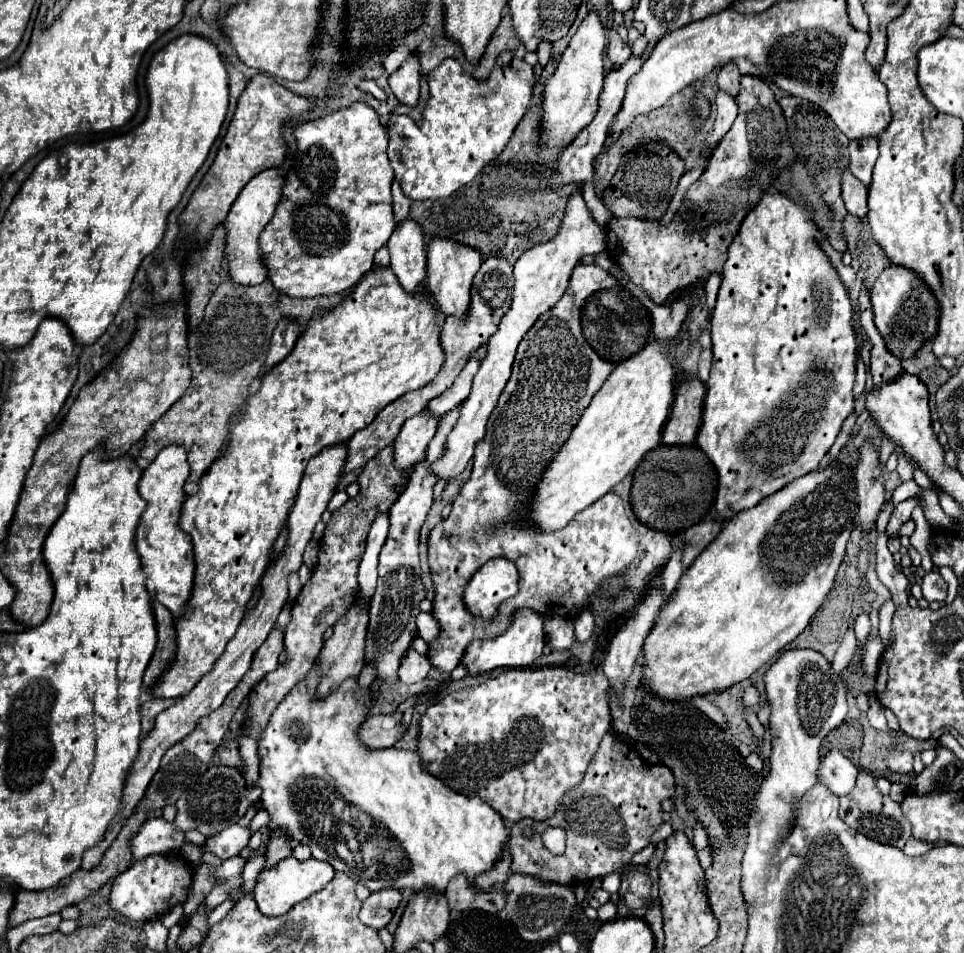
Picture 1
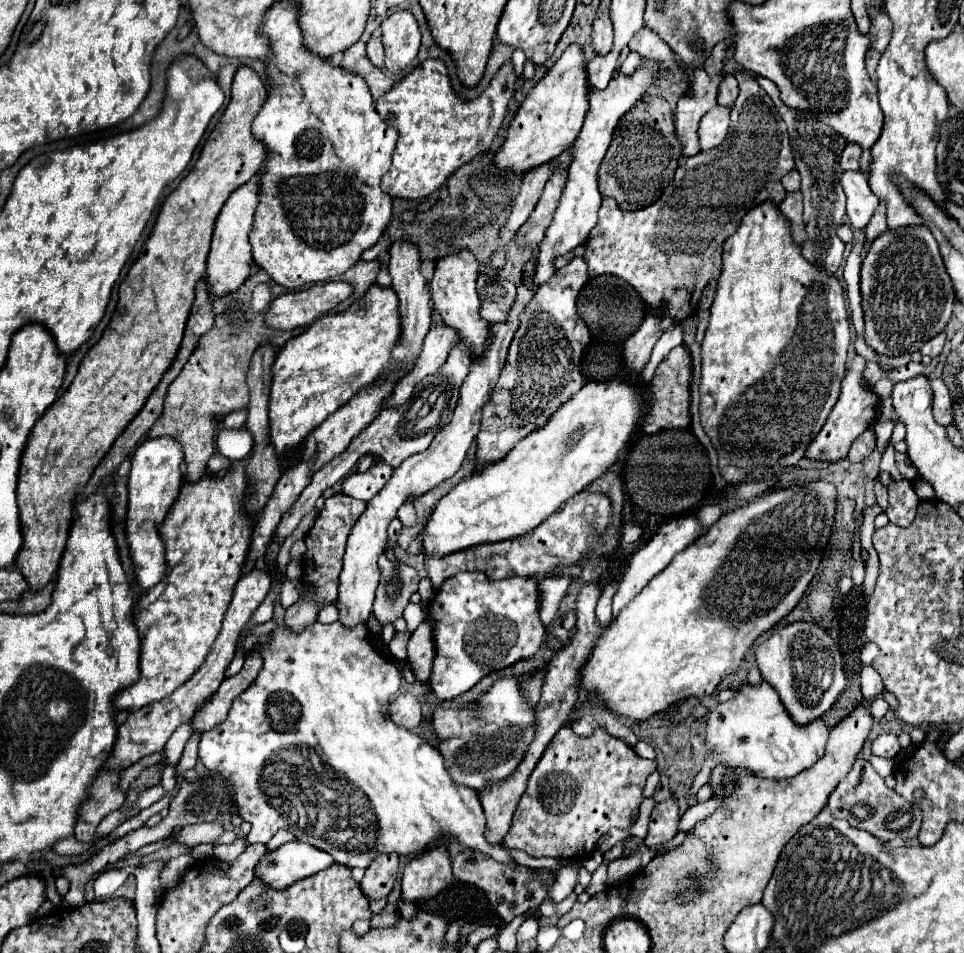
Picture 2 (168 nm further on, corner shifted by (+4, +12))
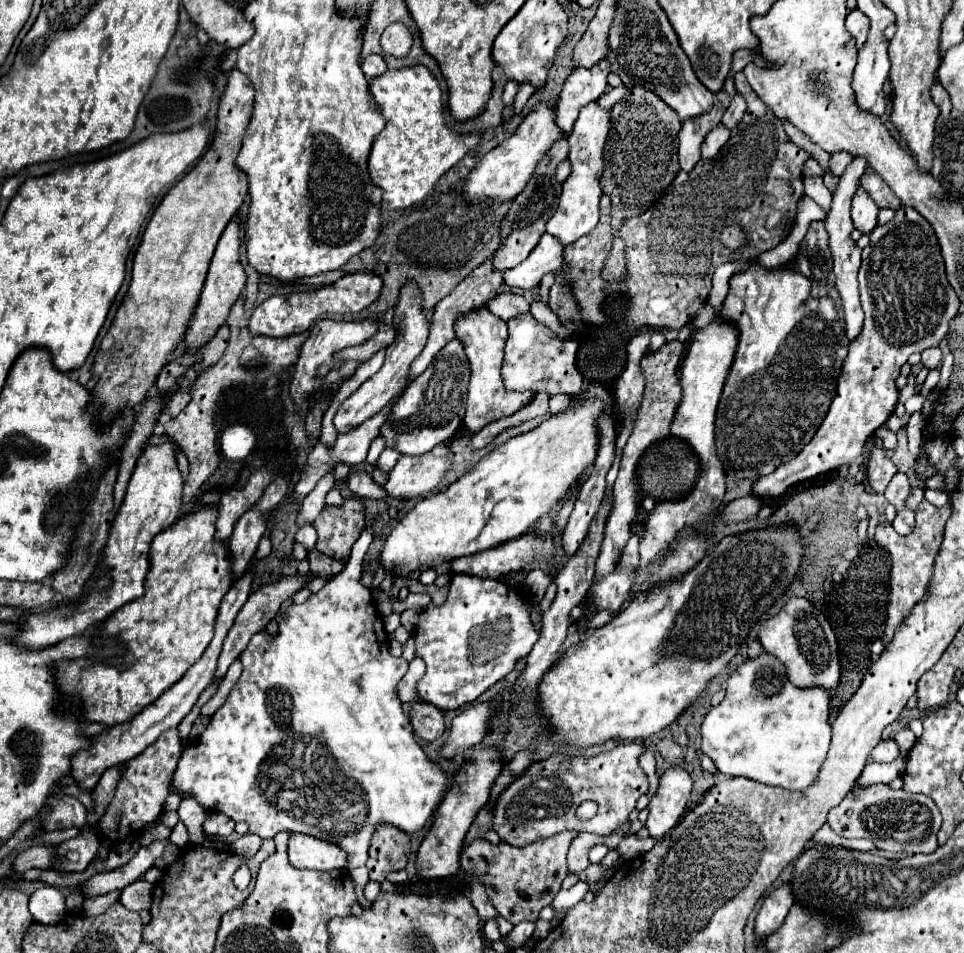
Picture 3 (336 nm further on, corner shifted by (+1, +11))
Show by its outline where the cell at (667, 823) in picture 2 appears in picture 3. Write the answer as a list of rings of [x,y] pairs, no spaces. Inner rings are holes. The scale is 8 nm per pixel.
[[[669,767],[661,779],[659,787],[649,799],[649,817],[647,829],[649,835],[661,839],[667,831],[671,831],[685,813],[687,801],[691,795],[691,777],[681,767]]]

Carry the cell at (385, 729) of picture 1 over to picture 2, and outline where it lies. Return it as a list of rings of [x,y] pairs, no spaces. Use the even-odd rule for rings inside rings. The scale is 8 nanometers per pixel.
[[[398,694],[398,698],[394,702],[390,702],[390,708],[388,708],[388,714],[390,714],[390,720],[402,728],[416,728],[422,720],[422,714],[420,714],[420,702],[414,694]]]

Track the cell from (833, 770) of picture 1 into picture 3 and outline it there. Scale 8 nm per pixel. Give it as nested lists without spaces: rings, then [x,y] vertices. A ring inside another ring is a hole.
[[[763,651],[759,657],[739,663],[729,675],[725,699],[717,707],[711,707],[703,719],[701,751],[709,755],[717,771],[723,775],[747,777],[763,785],[775,785],[791,791],[807,789],[815,781],[829,749],[829,701],[831,693],[823,687],[801,689],[791,685],[787,679],[787,669],[783,669],[783,665],[775,657]]]

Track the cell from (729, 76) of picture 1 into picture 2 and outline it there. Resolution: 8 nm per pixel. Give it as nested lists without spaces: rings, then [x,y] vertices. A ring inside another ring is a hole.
[[[726,74],[724,80],[720,82],[720,92],[718,92],[718,104],[730,106],[738,96],[738,82],[734,74]]]

